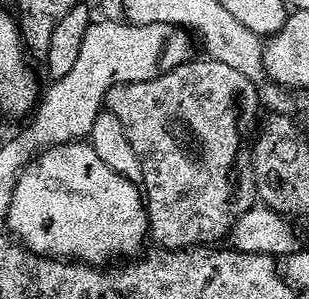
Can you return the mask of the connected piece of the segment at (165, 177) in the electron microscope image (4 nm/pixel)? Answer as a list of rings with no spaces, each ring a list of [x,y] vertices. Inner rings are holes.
[[[194,58],[188,60],[185,64],[175,66],[175,70],[150,80],[144,80],[143,82],[135,82],[133,80],[129,84],[115,84],[112,90],[105,96],[104,107],[111,114],[115,114],[115,118],[119,118],[119,122],[123,124],[123,130],[127,130],[127,142],[131,142],[131,150],[135,150],[135,154],[141,163],[140,183],[143,185],[145,210],[149,214],[148,235],[151,237],[151,240],[153,236],[154,245],[163,248],[213,246],[220,241],[217,239],[224,232],[226,235],[230,231],[231,215],[229,216],[229,203],[233,200],[233,163],[236,162],[237,151],[241,148],[241,128],[237,125],[237,99],[253,100],[256,96],[258,99],[258,89],[256,92],[253,88],[256,88],[254,81],[249,80],[243,74],[239,74],[239,70],[233,69],[232,66],[226,66],[226,64],[218,60]]]

